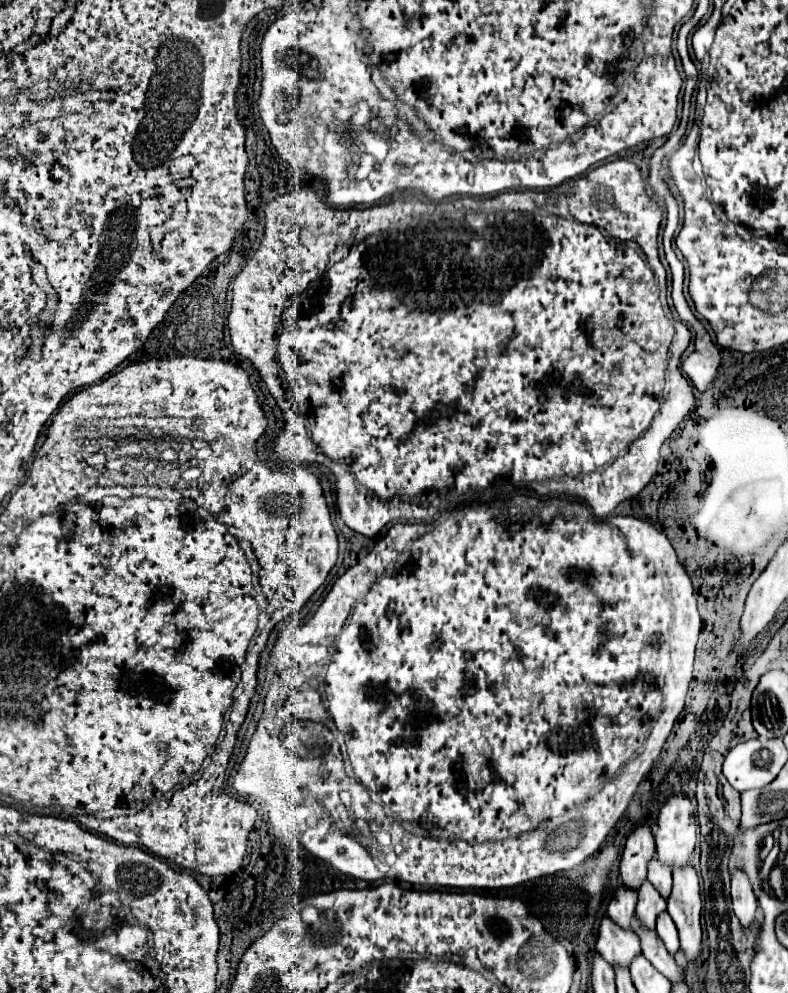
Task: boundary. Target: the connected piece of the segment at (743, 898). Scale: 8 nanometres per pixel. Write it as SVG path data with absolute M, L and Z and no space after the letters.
M736 873L732 879L732 903L734 903L734 913L740 919L740 925L746 929L754 925L754 913L758 903L744 873Z

